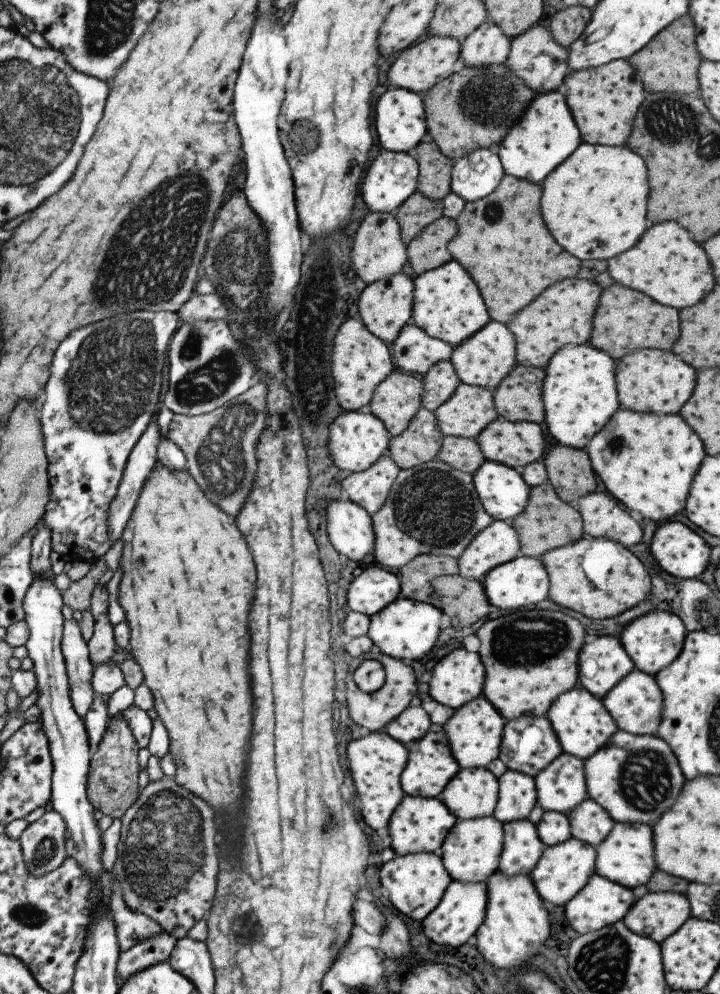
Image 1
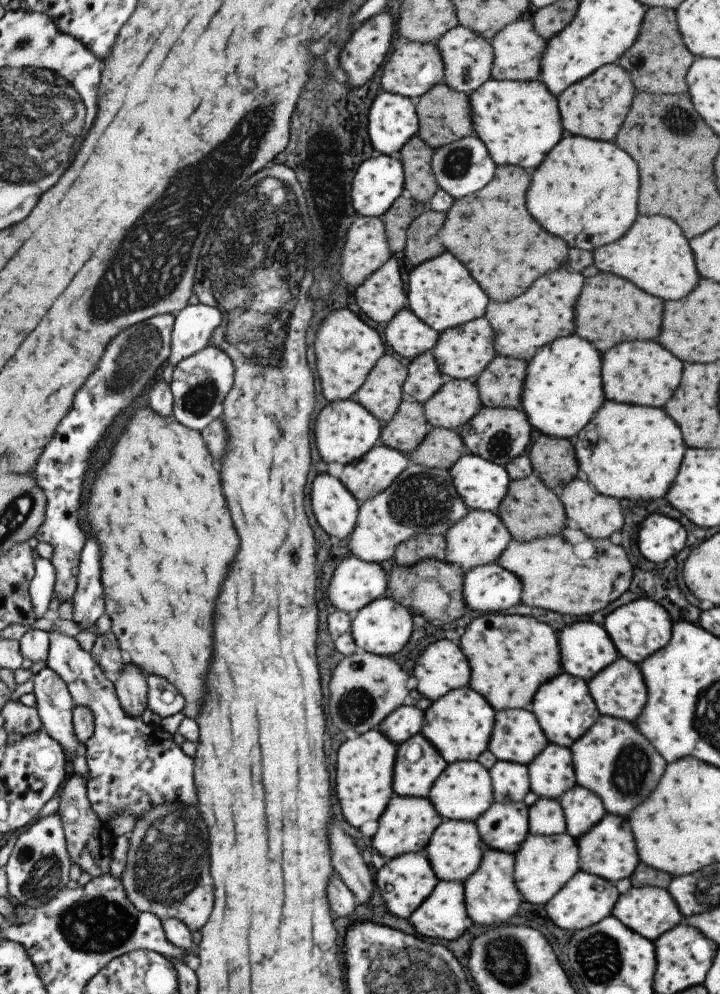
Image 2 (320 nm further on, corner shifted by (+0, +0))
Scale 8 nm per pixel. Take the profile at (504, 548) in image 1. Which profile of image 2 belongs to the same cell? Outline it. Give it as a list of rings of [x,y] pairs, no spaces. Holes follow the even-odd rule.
[[[469,510],[457,524],[453,524],[445,534],[445,563],[460,567],[463,572],[489,563],[496,563],[501,552],[507,548],[511,536],[505,529],[497,513]]]

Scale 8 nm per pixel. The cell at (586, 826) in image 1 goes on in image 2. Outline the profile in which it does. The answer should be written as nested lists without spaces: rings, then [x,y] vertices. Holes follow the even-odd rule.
[[[578,785],[563,792],[559,804],[565,820],[565,833],[575,840],[607,814],[596,794]]]

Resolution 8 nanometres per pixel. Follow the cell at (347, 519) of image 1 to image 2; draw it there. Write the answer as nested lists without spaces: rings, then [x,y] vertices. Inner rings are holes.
[[[317,474],[313,476],[313,486],[311,486],[311,502],[313,502],[313,512],[317,514],[315,516],[321,529],[329,535],[329,537],[338,543],[343,544],[350,536],[351,532],[354,531],[358,520],[355,520],[357,516],[357,498],[353,498],[353,494],[349,492],[342,484],[341,481],[335,480],[333,476],[325,474]]]

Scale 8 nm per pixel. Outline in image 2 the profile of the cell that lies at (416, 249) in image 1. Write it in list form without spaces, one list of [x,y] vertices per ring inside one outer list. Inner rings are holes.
[[[427,207],[409,224],[404,255],[413,267],[436,258],[445,251],[443,244],[439,241],[445,216],[445,213],[433,212]]]

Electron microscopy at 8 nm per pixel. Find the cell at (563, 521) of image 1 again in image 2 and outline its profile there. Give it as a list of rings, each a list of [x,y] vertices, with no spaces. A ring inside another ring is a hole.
[[[534,472],[523,480],[510,480],[507,496],[504,496],[496,513],[509,532],[511,539],[517,542],[557,536],[564,528],[565,510],[559,501],[557,492],[547,489]]]

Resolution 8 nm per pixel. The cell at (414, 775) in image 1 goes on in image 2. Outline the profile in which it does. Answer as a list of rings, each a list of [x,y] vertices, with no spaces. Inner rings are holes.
[[[420,734],[396,746],[393,793],[399,797],[427,797],[435,780],[447,768],[436,749]]]

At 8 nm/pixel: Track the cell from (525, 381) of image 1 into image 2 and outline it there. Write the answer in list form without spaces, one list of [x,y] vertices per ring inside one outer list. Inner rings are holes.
[[[495,355],[474,382],[482,407],[521,408],[525,370],[524,361]]]

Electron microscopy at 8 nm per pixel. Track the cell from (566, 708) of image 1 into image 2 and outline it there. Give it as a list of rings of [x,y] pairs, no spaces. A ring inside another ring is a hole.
[[[562,672],[537,688],[529,710],[535,716],[548,743],[564,748],[571,747],[579,736],[593,726],[599,716],[586,682]]]

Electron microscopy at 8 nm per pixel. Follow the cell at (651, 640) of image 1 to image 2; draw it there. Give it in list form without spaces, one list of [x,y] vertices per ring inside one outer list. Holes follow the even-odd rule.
[[[640,598],[623,604],[607,614],[602,628],[607,632],[607,636],[613,642],[619,656],[638,666],[651,654],[655,654],[663,649],[663,646],[667,646],[669,638],[671,638],[671,626],[673,623],[671,623],[669,614],[659,604],[653,600]]]

